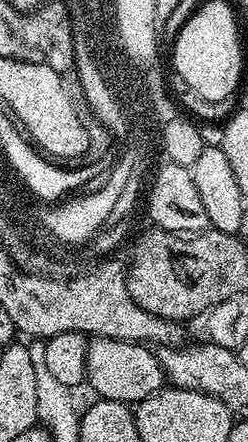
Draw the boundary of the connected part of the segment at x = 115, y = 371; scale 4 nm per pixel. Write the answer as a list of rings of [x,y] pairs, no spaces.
[[[91,337],[87,343],[85,367],[86,384],[91,384],[96,398],[104,401],[125,401],[138,403],[149,395],[164,388],[163,369],[159,366],[158,356],[146,344],[137,341],[122,341],[108,337]]]

